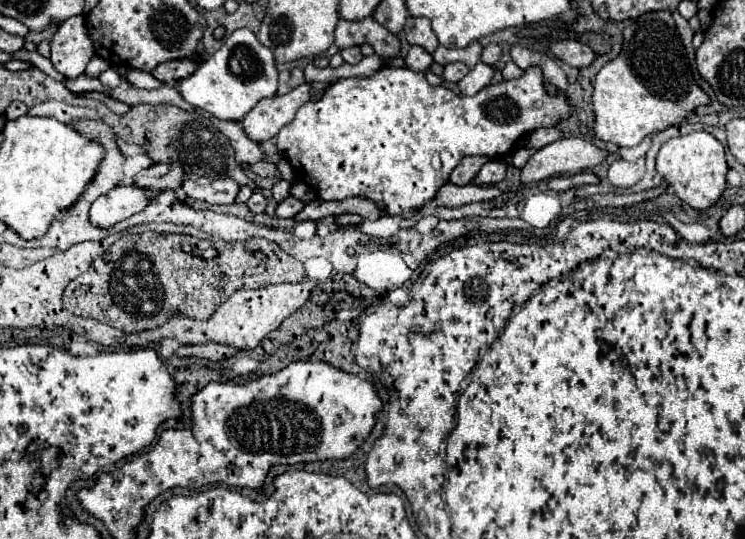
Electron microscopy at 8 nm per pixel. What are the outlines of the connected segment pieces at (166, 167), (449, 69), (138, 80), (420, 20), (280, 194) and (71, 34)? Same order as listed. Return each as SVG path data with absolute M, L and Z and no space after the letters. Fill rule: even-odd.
M157 163L147 167L145 171L133 177L133 185L151 191L165 191L165 189L179 189L183 181L183 169L177 163Z
M449 63L443 71L443 79L449 83L457 83L461 81L465 75L469 73L469 67L465 63Z
M131 69L127 79L133 87L141 87L141 89L159 89L159 87L163 87L163 81L155 79L151 73L139 71L139 69Z
M407 17L405 37L407 37L409 45L419 45L429 53L433 53L439 45L437 37L431 29L431 21L425 19L425 17Z
M279 181L279 183L273 185L271 193L273 193L275 201L283 201L283 199L287 199L291 195L291 183L289 181Z
M77 15L61 23L51 41L51 61L55 69L67 79L83 75L93 57L93 43L85 27L85 17Z

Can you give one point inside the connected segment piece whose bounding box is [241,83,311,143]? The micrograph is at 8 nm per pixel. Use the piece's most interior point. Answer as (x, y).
(265, 119)

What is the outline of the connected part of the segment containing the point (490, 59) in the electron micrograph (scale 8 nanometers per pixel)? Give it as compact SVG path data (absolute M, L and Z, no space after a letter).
M489 43L481 53L481 61L487 65L497 65L501 61L501 57L503 57L503 49L497 43Z

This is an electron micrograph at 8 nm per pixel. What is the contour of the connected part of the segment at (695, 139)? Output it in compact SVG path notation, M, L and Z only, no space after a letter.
M693 131L683 137L669 139L657 153L655 167L657 167L659 175L675 189L677 197L681 197L693 209L707 209L707 207L715 205L727 185L727 181L725 181L725 175L727 175L725 149L707 131Z

